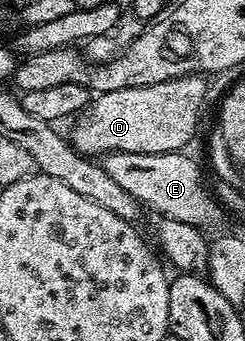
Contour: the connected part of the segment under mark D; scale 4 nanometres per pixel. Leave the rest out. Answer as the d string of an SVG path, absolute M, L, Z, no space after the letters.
M187 74L184 78L165 80L161 84L121 88L100 94L74 119L75 127L72 128L71 134L69 133L69 141L78 154L88 156L106 156L119 152L173 154L182 151L187 148L183 146L190 144L191 137L199 126L199 117L203 114L203 101L207 98L205 79L206 77L198 74Z

